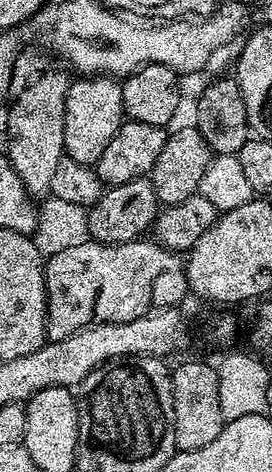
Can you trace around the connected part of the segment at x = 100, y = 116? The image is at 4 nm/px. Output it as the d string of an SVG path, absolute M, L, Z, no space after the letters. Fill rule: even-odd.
M85 75L76 81L70 80L65 100L65 118L63 119L63 143L65 156L75 159L75 163L96 166L103 155L107 143L115 131L119 131L122 121L126 120L123 107L121 81L109 75Z

